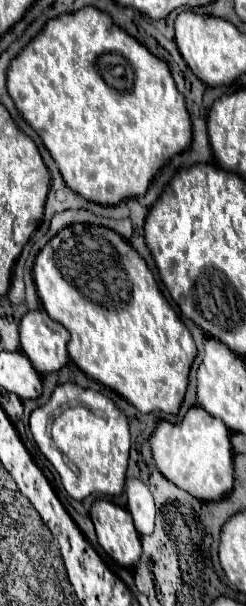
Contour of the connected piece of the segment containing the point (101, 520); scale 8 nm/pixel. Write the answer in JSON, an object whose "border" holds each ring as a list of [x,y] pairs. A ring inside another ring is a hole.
{"border":[[[96,500],[90,508],[90,518],[96,526],[98,544],[106,550],[108,556],[126,568],[134,566],[140,560],[140,534],[136,532],[126,508],[108,500]]]}

